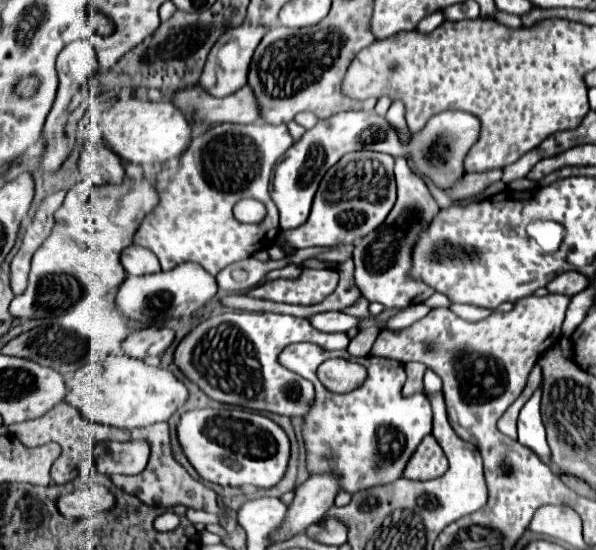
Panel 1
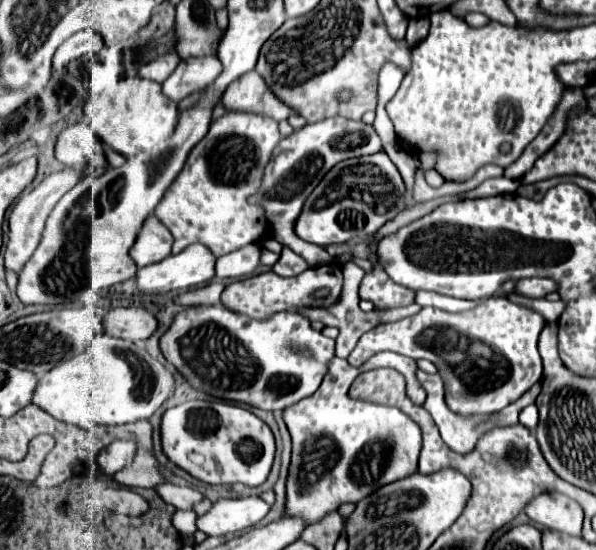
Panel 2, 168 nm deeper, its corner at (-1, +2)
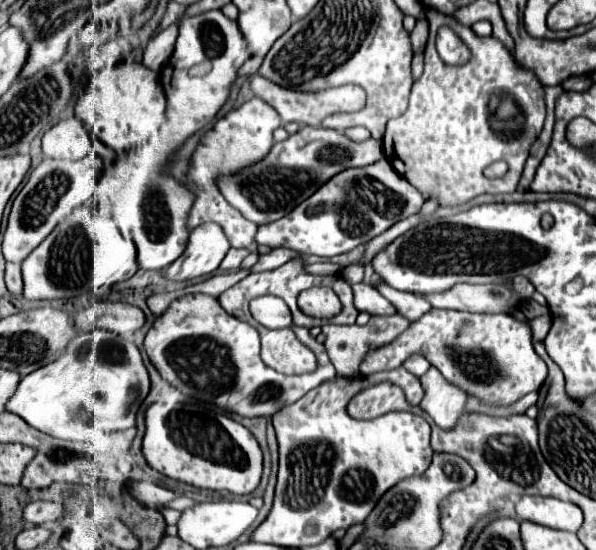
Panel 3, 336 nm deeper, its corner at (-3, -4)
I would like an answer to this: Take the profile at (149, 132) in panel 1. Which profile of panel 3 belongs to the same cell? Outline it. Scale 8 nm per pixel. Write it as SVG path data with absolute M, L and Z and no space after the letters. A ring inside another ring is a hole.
M121 61L99 71L75 103L75 117L115 153L123 153L149 139L163 123L163 115L165 93L159 85L157 73L135 61Z

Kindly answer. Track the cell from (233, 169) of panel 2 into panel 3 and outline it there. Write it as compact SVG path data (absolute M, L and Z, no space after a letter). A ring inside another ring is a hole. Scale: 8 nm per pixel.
M253 97L247 103L243 103L241 107L229 111L223 119L219 119L215 123L215 127L211 131L205 133L205 137L201 139L201 143L193 155L193 163L191 163L191 171L189 171L189 177L191 177L189 189L197 195L197 199L191 207L191 213L189 213L189 221L187 221L189 231L205 221L217 221L223 227L231 247L249 247L251 245L251 241L255 239L255 233L257 233L257 225L243 219L243 215L223 199L221 191L215 185L215 179L219 175L229 175L233 171L239 171L239 169L263 159L263 155L267 155L267 151L275 143L273 131L279 125L281 125L279 113L263 99Z

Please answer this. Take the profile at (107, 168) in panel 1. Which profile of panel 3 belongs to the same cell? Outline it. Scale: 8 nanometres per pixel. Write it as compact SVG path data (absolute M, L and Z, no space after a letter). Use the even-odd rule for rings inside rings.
M71 117L55 123L43 135L43 155L53 159L81 159L91 153L91 137L85 125Z

